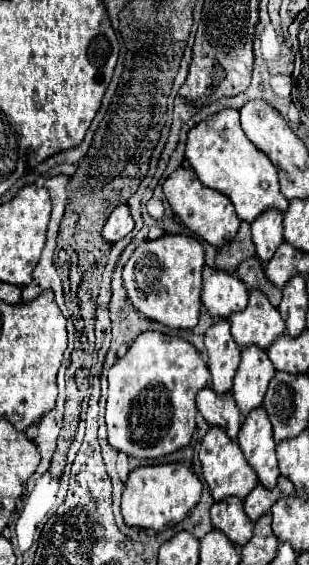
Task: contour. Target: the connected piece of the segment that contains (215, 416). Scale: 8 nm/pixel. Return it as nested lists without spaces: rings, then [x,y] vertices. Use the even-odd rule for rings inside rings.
[[[210,386],[202,388],[196,396],[196,406],[198,412],[204,416],[204,420],[210,426],[220,426],[226,430],[226,434],[234,440],[240,424],[242,424],[242,412],[238,410],[232,392],[226,392],[222,396],[218,396]]]

